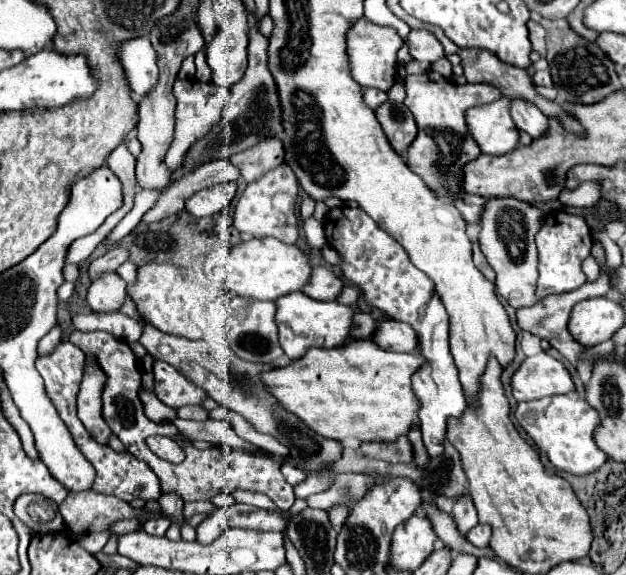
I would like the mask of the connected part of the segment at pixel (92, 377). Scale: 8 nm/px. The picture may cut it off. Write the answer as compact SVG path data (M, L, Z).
M87 357L85 375L81 381L81 391L77 395L77 411L79 419L91 433L91 437L99 443L107 443L111 429L101 417L101 393L105 387L105 373L101 373L95 357Z

